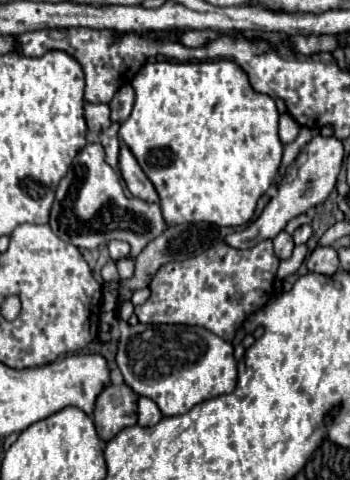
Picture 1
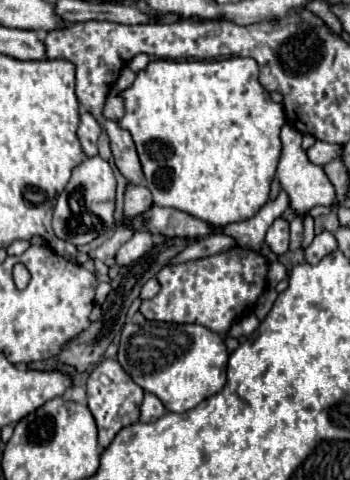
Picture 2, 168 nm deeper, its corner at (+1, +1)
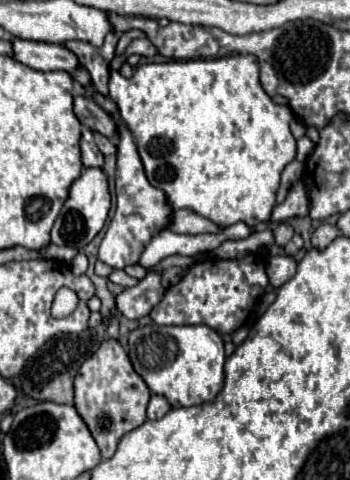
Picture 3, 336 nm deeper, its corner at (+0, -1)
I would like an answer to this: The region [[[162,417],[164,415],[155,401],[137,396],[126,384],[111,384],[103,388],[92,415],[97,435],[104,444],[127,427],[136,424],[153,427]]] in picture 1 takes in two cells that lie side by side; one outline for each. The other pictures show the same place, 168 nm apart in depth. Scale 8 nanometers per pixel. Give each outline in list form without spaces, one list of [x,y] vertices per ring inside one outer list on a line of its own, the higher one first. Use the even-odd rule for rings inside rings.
[[[126,384],[103,388],[92,415],[97,435],[105,444],[127,427],[138,424],[138,396]]]
[[[138,396],[137,402],[138,425],[141,427],[153,427],[157,425],[162,415],[157,403],[147,397]]]

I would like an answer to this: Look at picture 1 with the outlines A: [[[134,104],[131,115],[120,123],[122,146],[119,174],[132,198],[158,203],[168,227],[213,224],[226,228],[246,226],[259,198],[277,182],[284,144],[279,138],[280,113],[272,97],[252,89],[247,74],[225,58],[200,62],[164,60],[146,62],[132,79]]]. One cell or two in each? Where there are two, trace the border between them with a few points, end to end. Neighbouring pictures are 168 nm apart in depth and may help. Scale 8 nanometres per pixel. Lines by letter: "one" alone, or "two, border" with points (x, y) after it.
A: two, border (122, 144), (130, 151), (144, 172), (144, 175), (153, 185), (160, 203)

